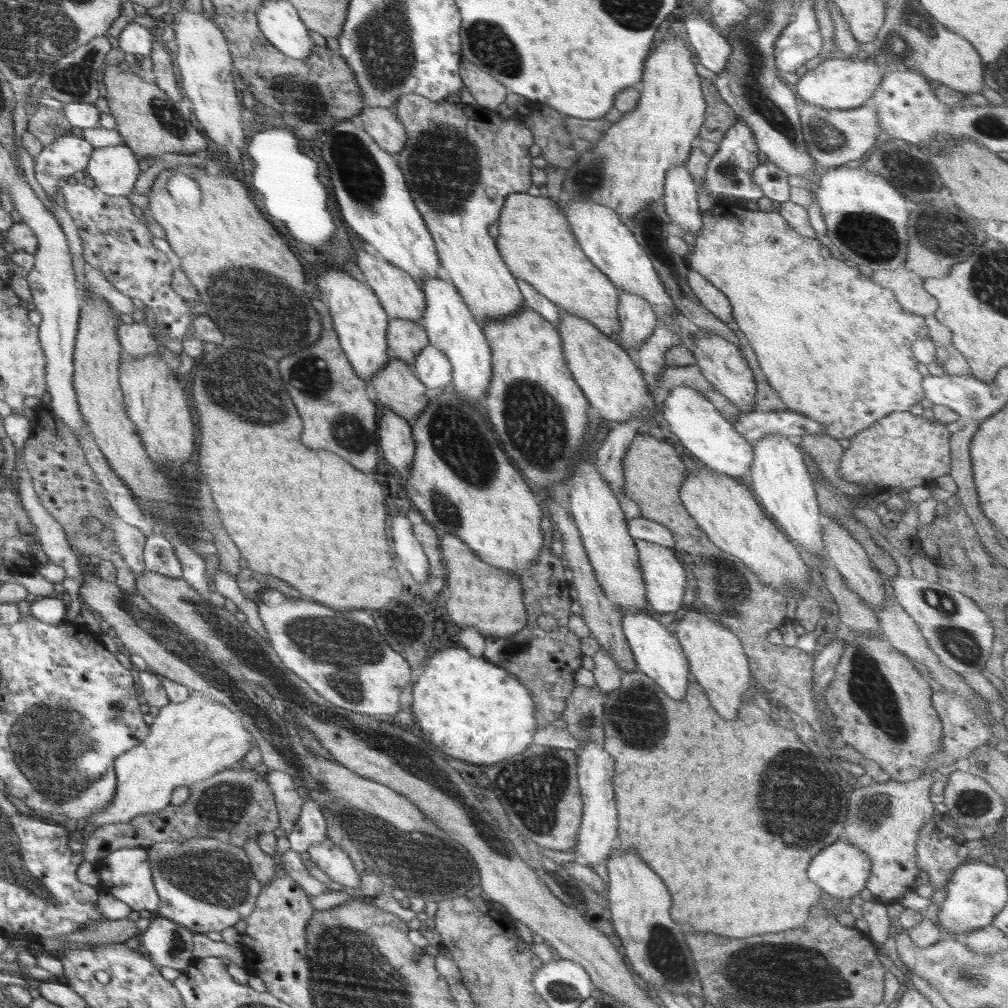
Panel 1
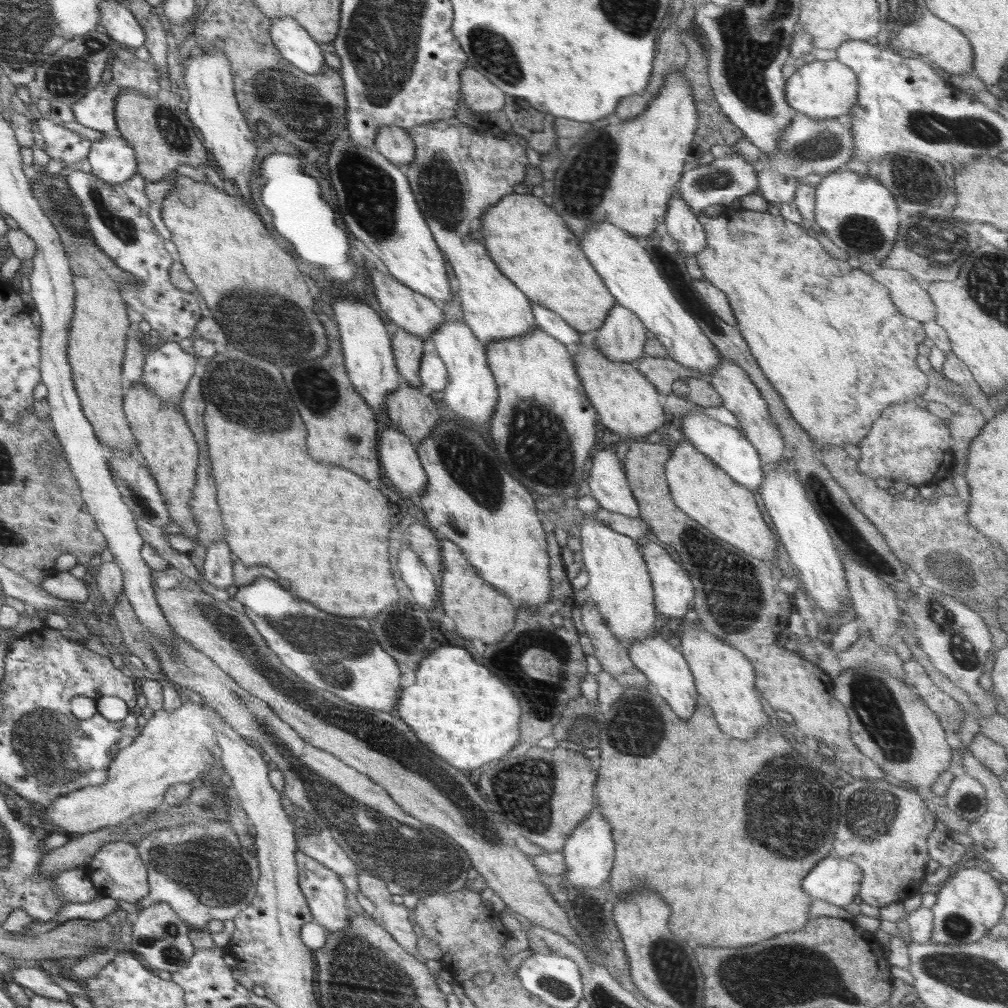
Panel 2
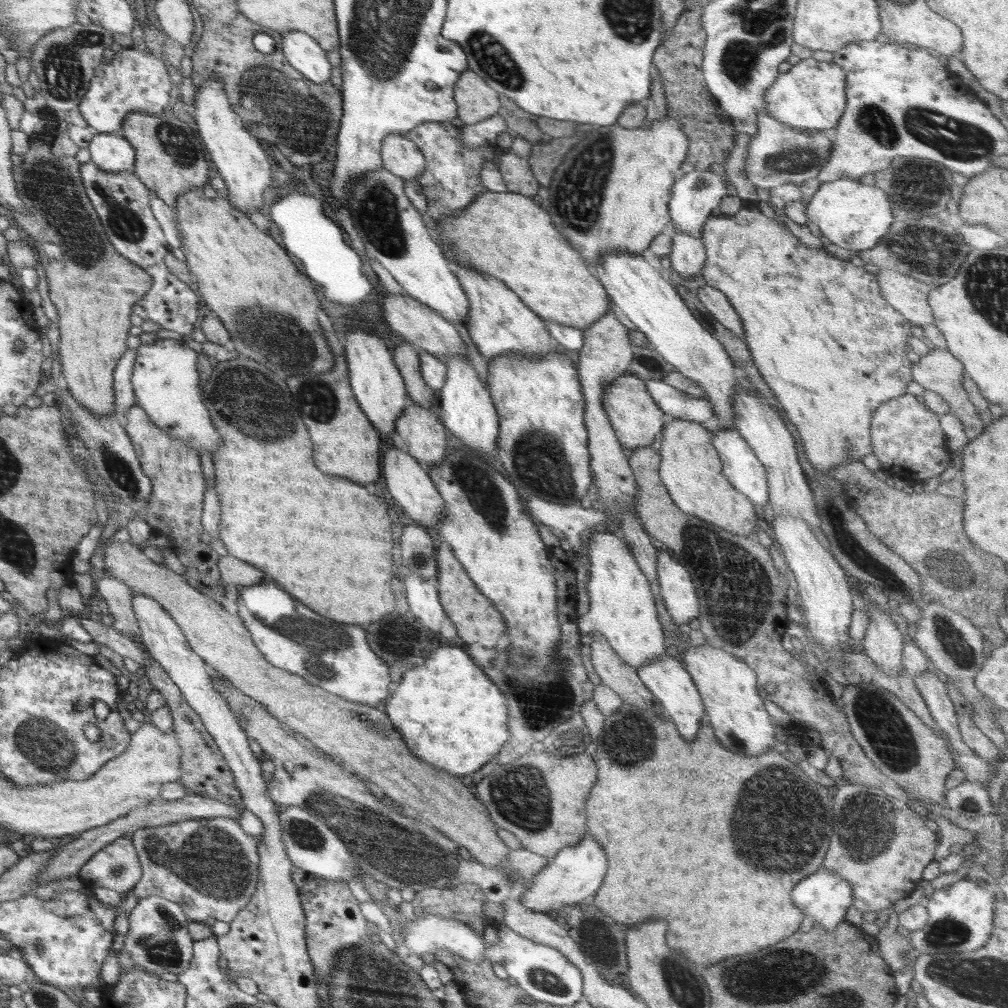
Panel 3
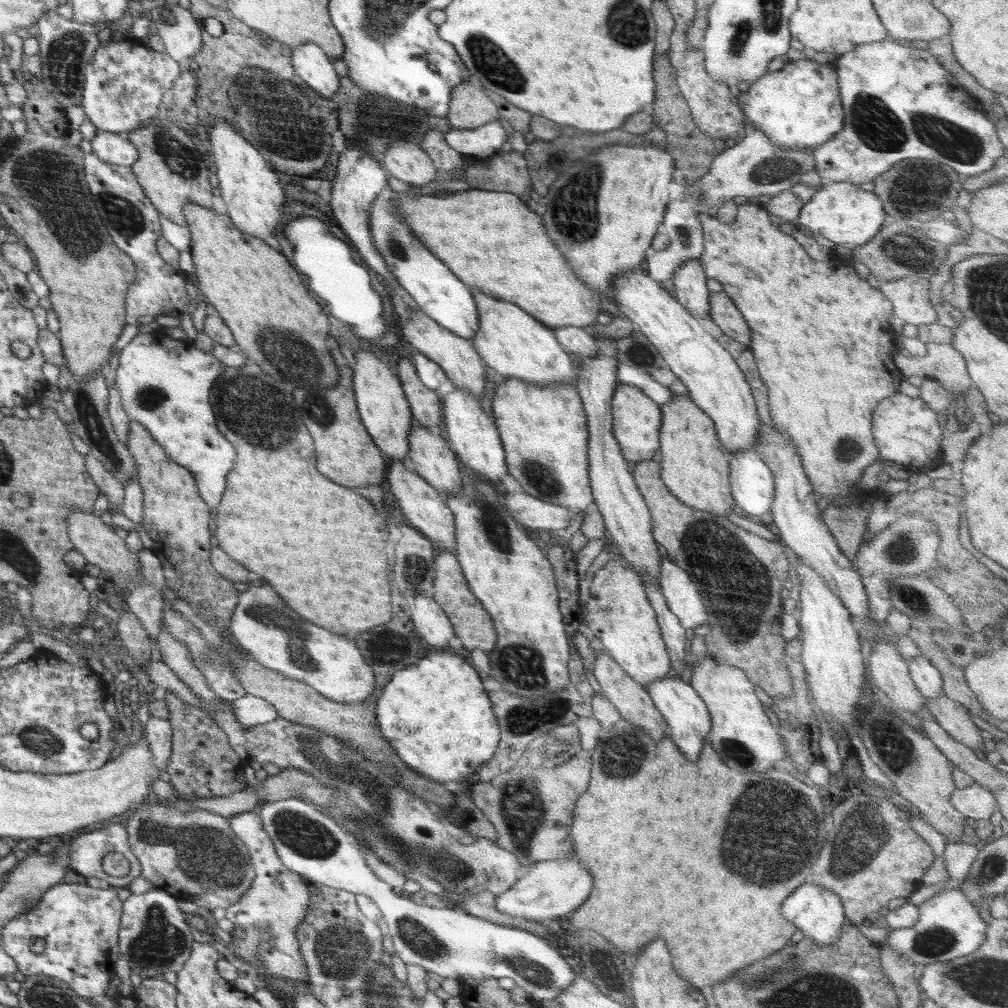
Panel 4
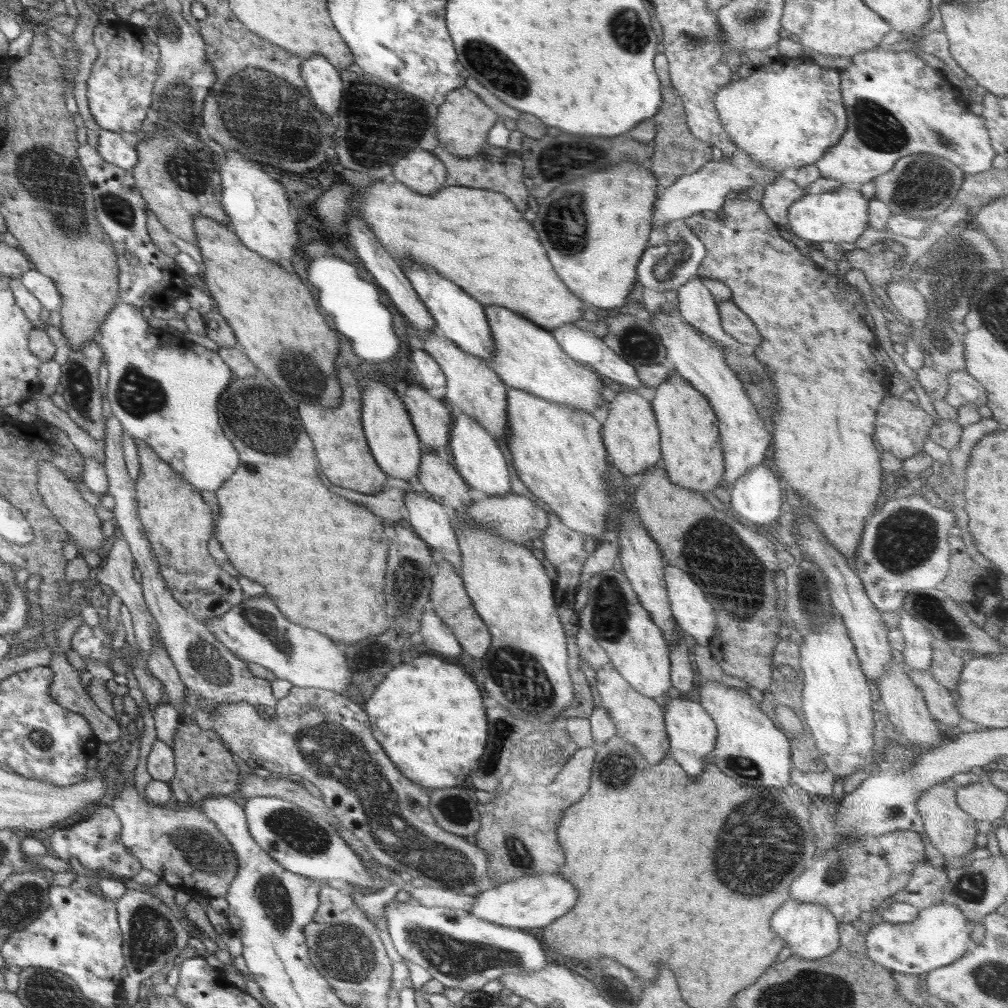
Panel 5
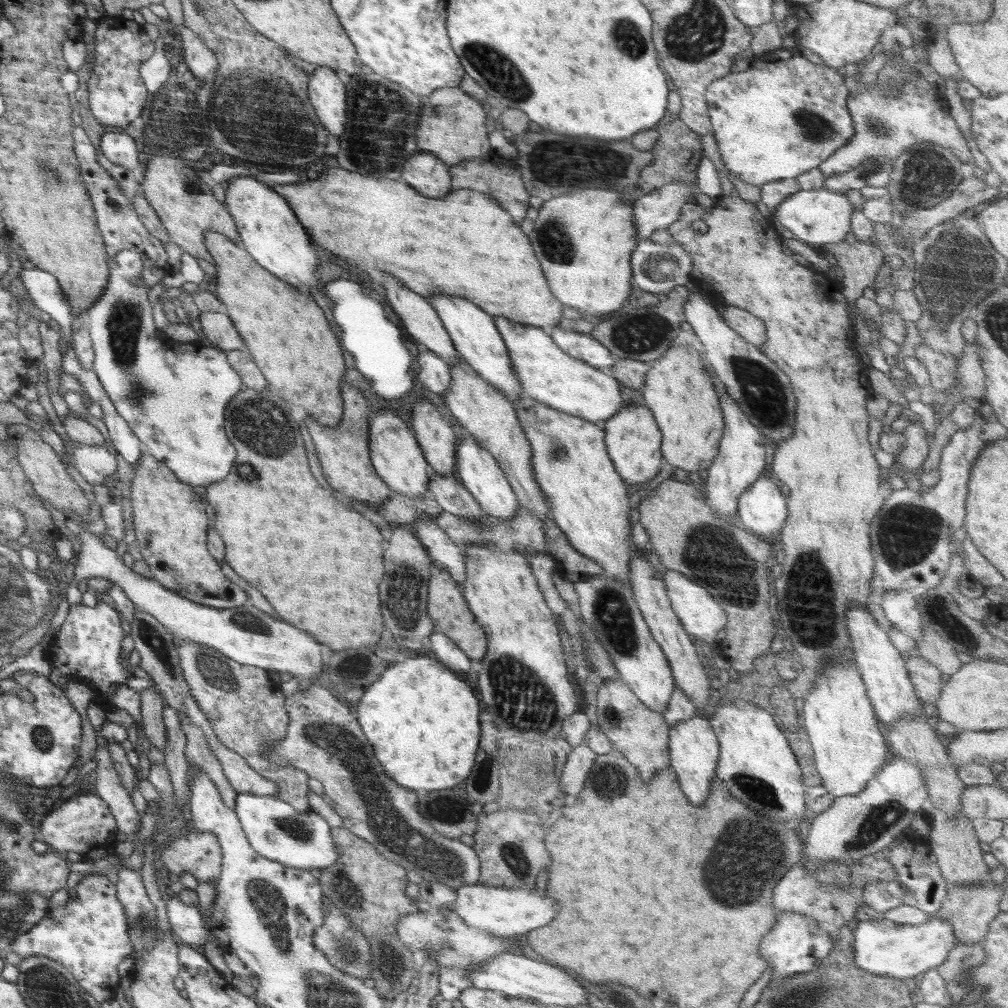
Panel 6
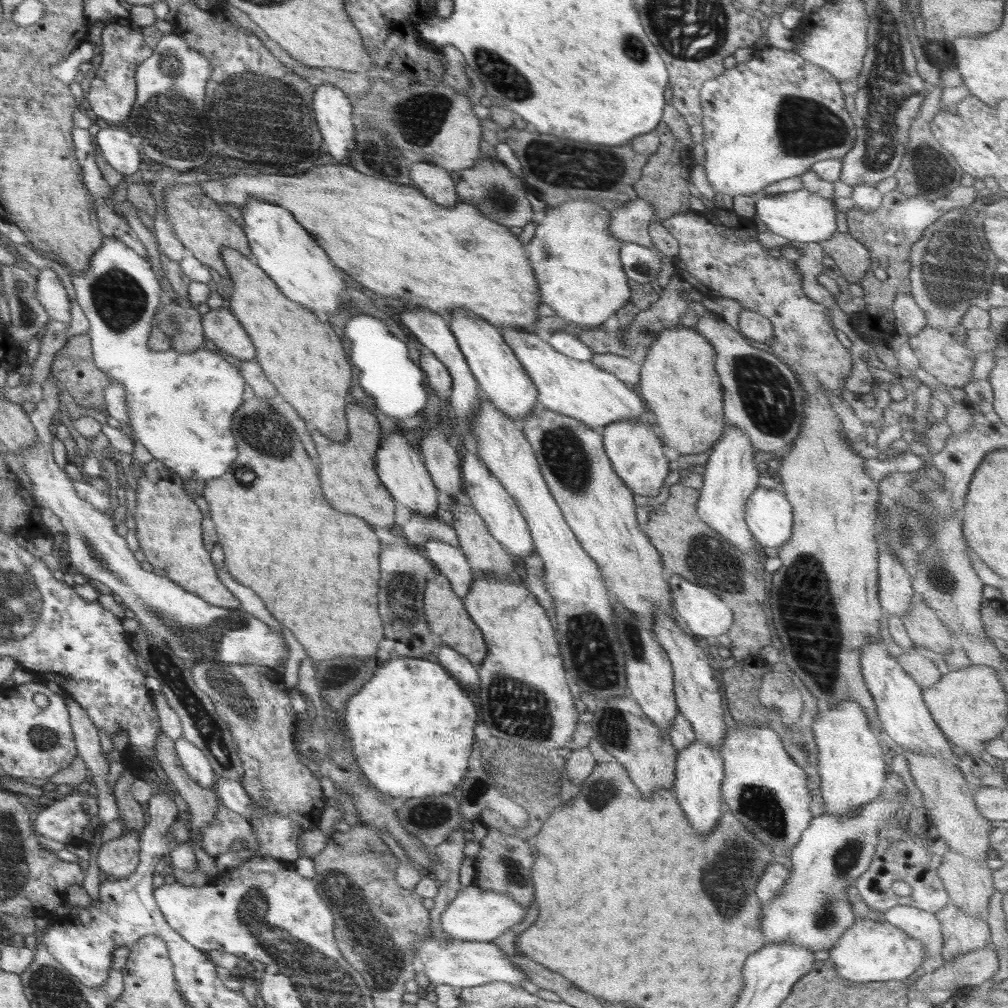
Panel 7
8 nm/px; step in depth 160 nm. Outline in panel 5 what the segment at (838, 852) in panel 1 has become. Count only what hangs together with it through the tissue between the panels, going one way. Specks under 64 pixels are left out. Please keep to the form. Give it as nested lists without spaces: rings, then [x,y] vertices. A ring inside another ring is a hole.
[[[794,899],[787,901],[777,910],[770,920],[773,934],[778,935],[784,946],[790,946],[792,954],[804,960],[822,959],[839,947],[840,924],[834,920],[828,908],[816,903],[805,903]]]

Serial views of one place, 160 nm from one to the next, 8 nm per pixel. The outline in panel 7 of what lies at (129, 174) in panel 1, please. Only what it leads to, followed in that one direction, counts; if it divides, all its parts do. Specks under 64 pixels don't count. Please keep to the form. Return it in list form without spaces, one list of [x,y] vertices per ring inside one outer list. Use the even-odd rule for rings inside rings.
[[[102,128],[94,133],[95,144],[102,150],[106,162],[123,176],[134,174],[140,166],[140,154],[130,142],[130,134],[120,128]]]

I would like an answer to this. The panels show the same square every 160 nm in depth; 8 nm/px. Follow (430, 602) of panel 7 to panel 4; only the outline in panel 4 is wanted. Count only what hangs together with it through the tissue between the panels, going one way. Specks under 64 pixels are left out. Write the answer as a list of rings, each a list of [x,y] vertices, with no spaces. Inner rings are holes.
[[[448,548],[438,549],[435,557],[436,576],[433,580],[433,599],[447,614],[449,621],[454,624],[456,636],[462,638],[466,646],[476,646],[480,650],[490,652],[496,644],[496,632],[492,626],[492,618],[478,599],[468,590],[467,580],[464,578],[460,563],[454,551]]]

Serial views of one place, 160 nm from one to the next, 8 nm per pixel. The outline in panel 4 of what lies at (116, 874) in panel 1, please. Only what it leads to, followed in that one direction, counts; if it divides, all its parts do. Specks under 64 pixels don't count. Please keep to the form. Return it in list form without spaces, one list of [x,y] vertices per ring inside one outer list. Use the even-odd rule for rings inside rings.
[[[123,821],[108,822],[108,824],[98,826],[96,829],[83,830],[60,839],[66,840],[66,843],[70,845],[71,851],[69,852],[70,867],[78,874],[86,878],[94,876],[94,878],[100,878],[104,882],[108,882],[112,887],[127,887],[135,878],[138,878],[142,873],[142,865],[139,863],[138,857],[132,852],[130,837],[127,835],[127,828]],[[110,852],[120,852],[130,862],[130,872],[128,875],[122,877],[114,877],[108,875],[102,869],[102,858]]]

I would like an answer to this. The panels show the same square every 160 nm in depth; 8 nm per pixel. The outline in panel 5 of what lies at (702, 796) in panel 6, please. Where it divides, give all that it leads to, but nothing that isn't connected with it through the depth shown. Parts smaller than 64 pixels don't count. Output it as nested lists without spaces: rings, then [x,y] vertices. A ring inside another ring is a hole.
[[[675,693],[670,694],[661,701],[665,727],[668,733],[670,752],[674,760],[690,774],[698,776],[704,768],[704,764],[710,761],[710,754],[714,750],[717,741],[717,726],[713,718],[708,715],[701,704],[692,700],[682,700]]]

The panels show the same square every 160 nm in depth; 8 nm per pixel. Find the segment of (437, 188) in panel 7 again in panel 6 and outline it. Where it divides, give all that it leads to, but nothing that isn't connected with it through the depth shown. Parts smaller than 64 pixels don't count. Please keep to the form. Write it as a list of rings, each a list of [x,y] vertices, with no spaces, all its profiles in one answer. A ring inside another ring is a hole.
[[[417,152],[410,156],[398,178],[420,194],[432,198],[442,198],[452,191],[447,166],[431,153]]]

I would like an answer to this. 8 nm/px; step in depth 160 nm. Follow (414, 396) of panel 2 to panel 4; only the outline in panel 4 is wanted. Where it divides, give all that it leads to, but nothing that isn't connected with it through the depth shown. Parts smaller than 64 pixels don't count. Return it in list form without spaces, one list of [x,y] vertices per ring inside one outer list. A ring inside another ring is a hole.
[[[414,423],[408,436],[409,451],[403,460],[403,465],[425,478],[442,496],[446,493],[460,492],[462,486],[461,468],[458,456],[446,444],[442,431],[430,430],[425,426]]]

